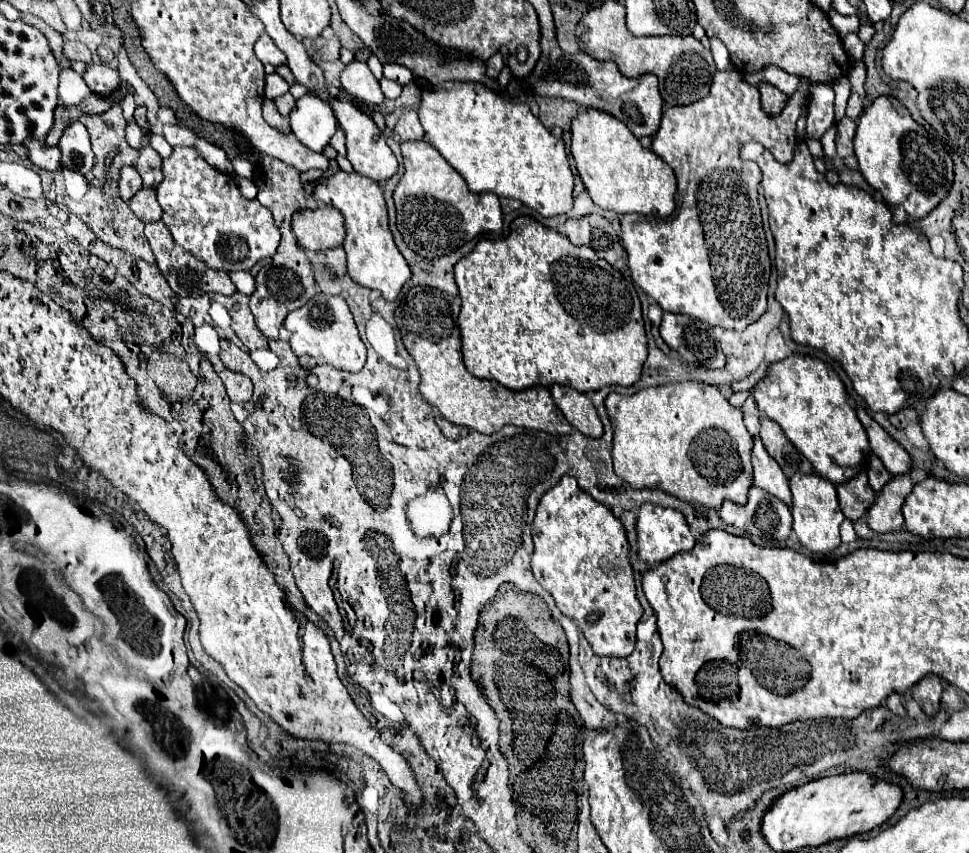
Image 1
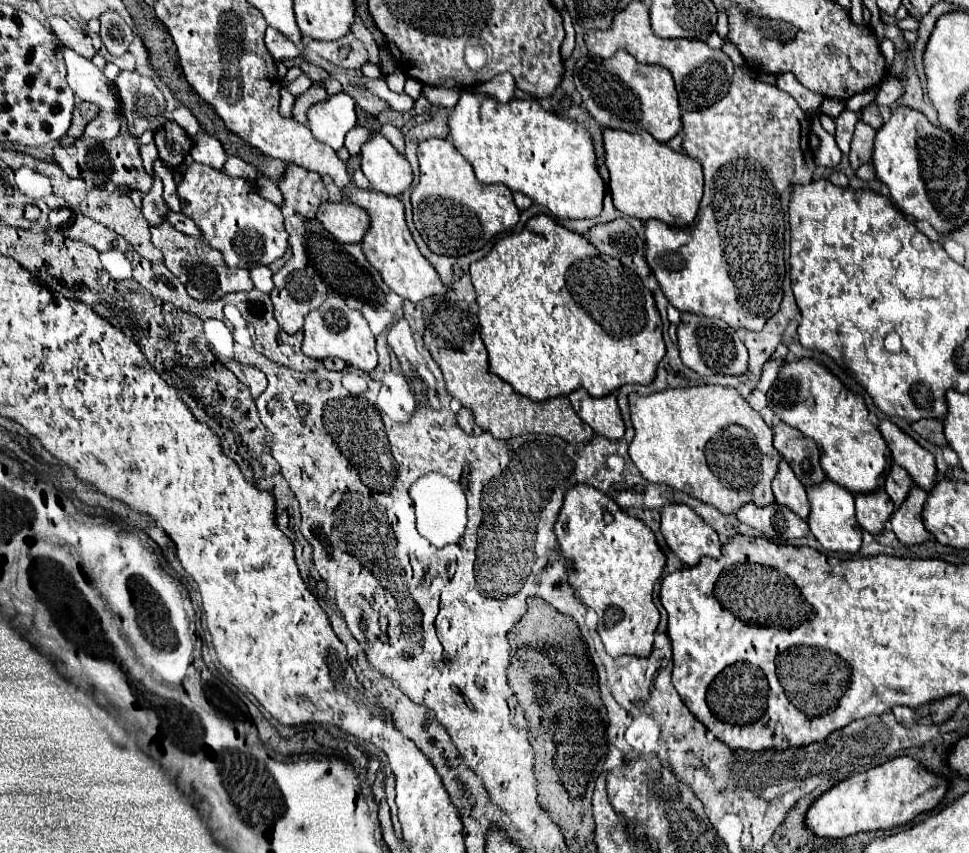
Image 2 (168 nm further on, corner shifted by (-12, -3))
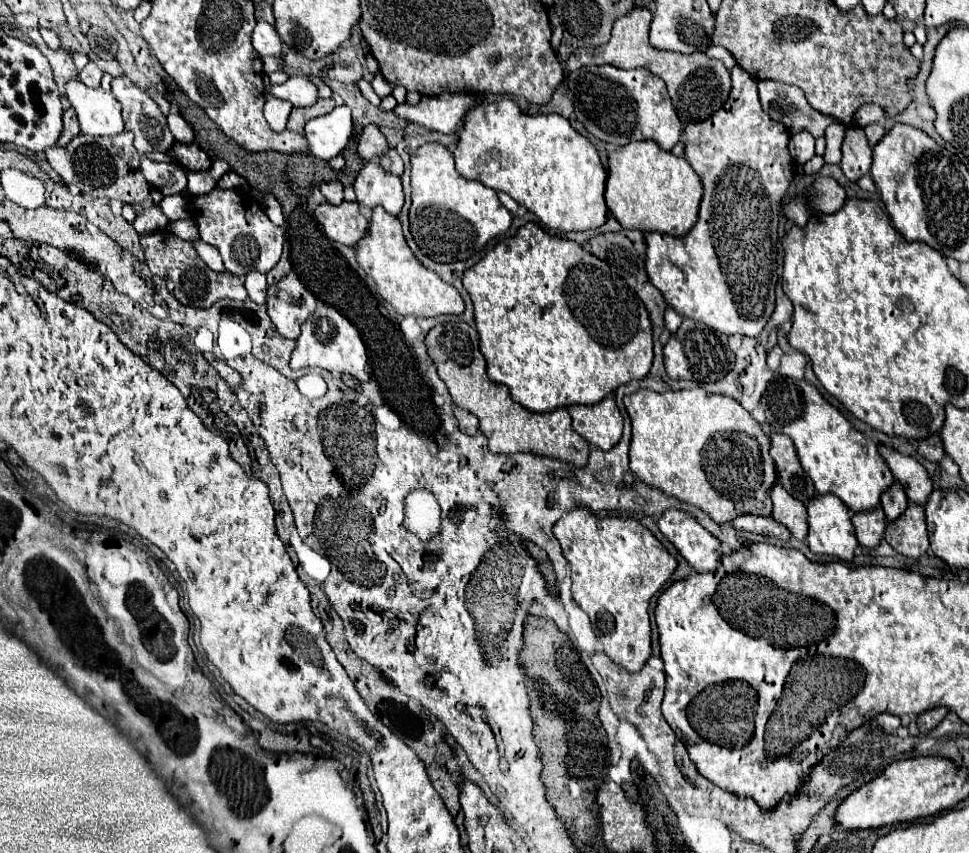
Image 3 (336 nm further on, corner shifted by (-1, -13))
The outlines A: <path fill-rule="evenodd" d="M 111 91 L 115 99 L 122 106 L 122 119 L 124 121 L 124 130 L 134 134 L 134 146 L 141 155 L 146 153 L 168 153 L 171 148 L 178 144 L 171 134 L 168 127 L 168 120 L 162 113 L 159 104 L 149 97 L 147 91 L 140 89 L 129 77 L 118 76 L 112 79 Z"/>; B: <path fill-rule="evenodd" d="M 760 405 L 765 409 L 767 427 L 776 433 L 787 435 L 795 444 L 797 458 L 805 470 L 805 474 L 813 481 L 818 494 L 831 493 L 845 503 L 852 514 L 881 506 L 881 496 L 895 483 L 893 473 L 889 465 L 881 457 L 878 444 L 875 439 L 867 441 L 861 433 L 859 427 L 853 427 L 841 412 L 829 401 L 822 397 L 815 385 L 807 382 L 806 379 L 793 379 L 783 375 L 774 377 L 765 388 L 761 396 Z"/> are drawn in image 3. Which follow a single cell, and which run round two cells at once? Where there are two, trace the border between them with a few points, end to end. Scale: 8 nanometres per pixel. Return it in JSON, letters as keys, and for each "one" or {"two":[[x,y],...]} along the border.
{"A":"one","B":"one"}

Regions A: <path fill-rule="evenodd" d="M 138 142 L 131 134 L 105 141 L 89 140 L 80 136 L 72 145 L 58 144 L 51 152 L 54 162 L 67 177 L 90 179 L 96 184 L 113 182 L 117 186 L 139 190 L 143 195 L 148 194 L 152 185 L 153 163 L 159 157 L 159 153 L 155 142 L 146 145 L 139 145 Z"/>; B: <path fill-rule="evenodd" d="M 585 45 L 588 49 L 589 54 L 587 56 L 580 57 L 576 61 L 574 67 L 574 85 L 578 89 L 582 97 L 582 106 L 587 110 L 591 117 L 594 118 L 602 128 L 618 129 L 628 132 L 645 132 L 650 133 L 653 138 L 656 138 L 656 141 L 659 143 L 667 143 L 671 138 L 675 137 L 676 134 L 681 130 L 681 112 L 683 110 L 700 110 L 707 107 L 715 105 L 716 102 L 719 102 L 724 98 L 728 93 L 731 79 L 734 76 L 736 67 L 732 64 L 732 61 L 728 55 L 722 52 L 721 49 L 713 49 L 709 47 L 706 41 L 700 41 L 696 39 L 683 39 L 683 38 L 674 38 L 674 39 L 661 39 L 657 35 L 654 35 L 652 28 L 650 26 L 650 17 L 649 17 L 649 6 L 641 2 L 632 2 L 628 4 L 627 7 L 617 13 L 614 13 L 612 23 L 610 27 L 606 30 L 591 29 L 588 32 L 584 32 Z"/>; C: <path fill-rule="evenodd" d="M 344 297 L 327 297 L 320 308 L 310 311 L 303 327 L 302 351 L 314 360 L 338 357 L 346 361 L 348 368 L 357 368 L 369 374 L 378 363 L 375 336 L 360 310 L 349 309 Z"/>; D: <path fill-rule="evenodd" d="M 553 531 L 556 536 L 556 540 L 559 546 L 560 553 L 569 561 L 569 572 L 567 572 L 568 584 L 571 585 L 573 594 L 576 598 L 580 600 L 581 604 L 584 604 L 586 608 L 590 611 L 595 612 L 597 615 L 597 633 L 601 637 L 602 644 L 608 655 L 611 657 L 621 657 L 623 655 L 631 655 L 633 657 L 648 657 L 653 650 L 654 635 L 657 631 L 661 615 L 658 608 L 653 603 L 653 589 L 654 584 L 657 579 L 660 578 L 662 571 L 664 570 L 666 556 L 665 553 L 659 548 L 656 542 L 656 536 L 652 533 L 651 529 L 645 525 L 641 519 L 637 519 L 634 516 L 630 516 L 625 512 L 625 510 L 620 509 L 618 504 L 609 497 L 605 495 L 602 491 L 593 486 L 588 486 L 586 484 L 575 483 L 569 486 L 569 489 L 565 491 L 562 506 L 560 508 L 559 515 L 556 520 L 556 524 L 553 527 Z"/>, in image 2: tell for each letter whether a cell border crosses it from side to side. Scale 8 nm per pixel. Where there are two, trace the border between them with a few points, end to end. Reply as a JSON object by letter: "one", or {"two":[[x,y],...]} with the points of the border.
{"A":{"two":[[139,145],[138,150],[142,166],[152,175]]},"B":{"two":[[589,54],[607,58],[622,49],[644,64],[665,67],[673,78],[682,110]]},"C":"one","D":"one"}

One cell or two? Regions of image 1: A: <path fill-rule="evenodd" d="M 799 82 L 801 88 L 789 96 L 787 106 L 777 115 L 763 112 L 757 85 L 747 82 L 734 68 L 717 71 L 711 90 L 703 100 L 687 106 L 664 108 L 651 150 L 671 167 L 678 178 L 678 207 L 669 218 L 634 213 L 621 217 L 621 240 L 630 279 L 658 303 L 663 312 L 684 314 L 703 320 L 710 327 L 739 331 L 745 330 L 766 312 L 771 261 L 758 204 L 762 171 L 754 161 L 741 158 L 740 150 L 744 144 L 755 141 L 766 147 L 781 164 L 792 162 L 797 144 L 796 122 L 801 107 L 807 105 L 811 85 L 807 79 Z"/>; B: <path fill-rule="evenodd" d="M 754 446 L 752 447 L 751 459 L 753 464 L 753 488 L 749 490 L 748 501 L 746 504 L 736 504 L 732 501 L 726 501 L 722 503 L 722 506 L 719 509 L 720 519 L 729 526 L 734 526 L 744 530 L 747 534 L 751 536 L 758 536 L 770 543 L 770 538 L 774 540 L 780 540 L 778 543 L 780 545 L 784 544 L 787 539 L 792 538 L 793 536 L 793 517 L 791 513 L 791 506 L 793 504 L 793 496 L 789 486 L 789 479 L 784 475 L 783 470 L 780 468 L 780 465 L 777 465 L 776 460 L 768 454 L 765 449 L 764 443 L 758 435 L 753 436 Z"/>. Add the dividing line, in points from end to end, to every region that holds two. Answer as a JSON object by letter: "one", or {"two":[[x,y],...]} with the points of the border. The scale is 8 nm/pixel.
{"A":"one","B":{"two":[[753,486],[756,485],[765,489],[790,507]]}}

